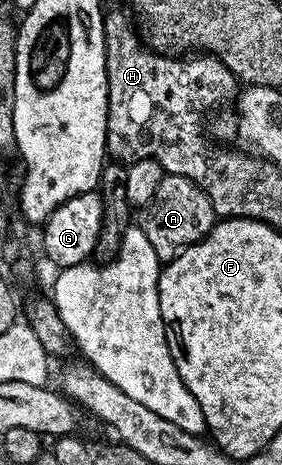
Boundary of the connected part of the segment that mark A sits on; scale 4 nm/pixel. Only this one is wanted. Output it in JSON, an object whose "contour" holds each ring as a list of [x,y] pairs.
{"contour":[[[173,173],[167,174],[162,183],[158,183],[154,199],[143,206],[142,213],[144,218],[139,218],[139,227],[146,231],[146,239],[150,239],[150,247],[154,247],[154,255],[158,255],[161,263],[172,261],[182,251],[201,241],[216,226],[218,220],[207,195],[190,179]]]}

